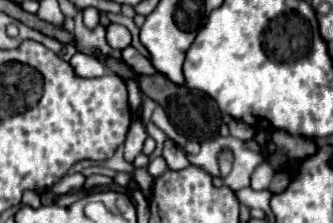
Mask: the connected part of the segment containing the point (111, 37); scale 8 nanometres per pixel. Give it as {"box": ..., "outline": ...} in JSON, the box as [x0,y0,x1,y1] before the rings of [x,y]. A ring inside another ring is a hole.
{"box":[106,24,130,50],"outline":[[[108,24],[106,26],[106,42],[114,48],[114,50],[124,50],[130,44],[130,34],[128,28],[120,26],[120,24]]]}

